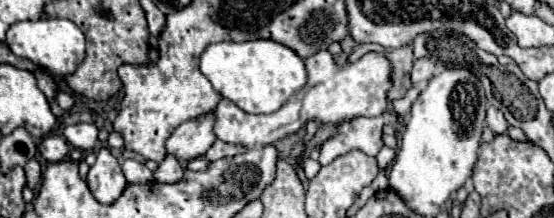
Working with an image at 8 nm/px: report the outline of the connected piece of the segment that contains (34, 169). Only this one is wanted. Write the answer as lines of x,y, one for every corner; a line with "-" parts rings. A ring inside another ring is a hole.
30,160
26,166
24,166
24,170
26,170
26,178
28,178
28,188
30,190
36,190
36,186
40,184
40,176
42,176
42,170
40,170
40,164
36,162
36,160

